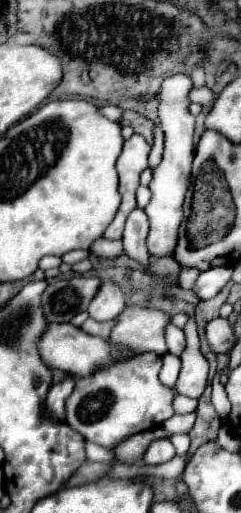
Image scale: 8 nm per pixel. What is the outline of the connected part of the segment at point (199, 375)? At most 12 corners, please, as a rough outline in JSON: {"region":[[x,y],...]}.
{"region":[[194,316],[184,326],[186,350],[174,390],[200,398],[206,388],[208,360],[200,354]]}

